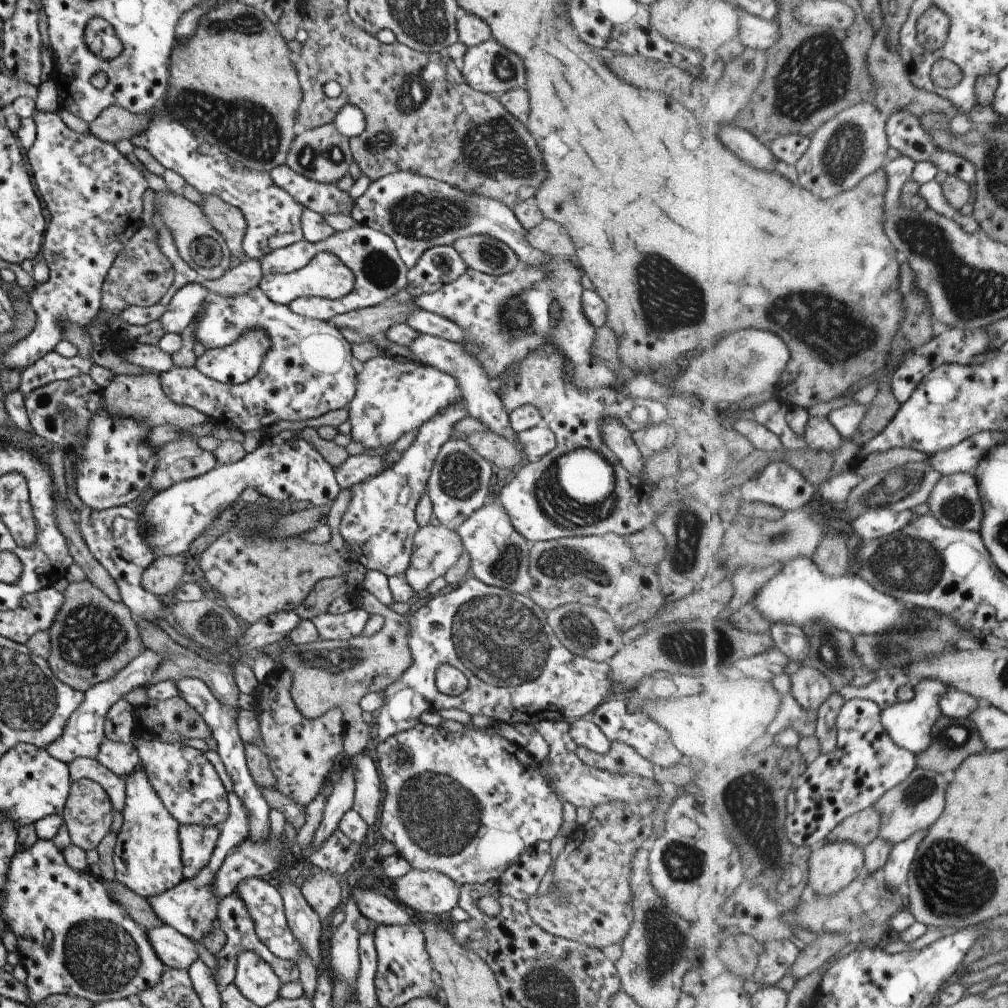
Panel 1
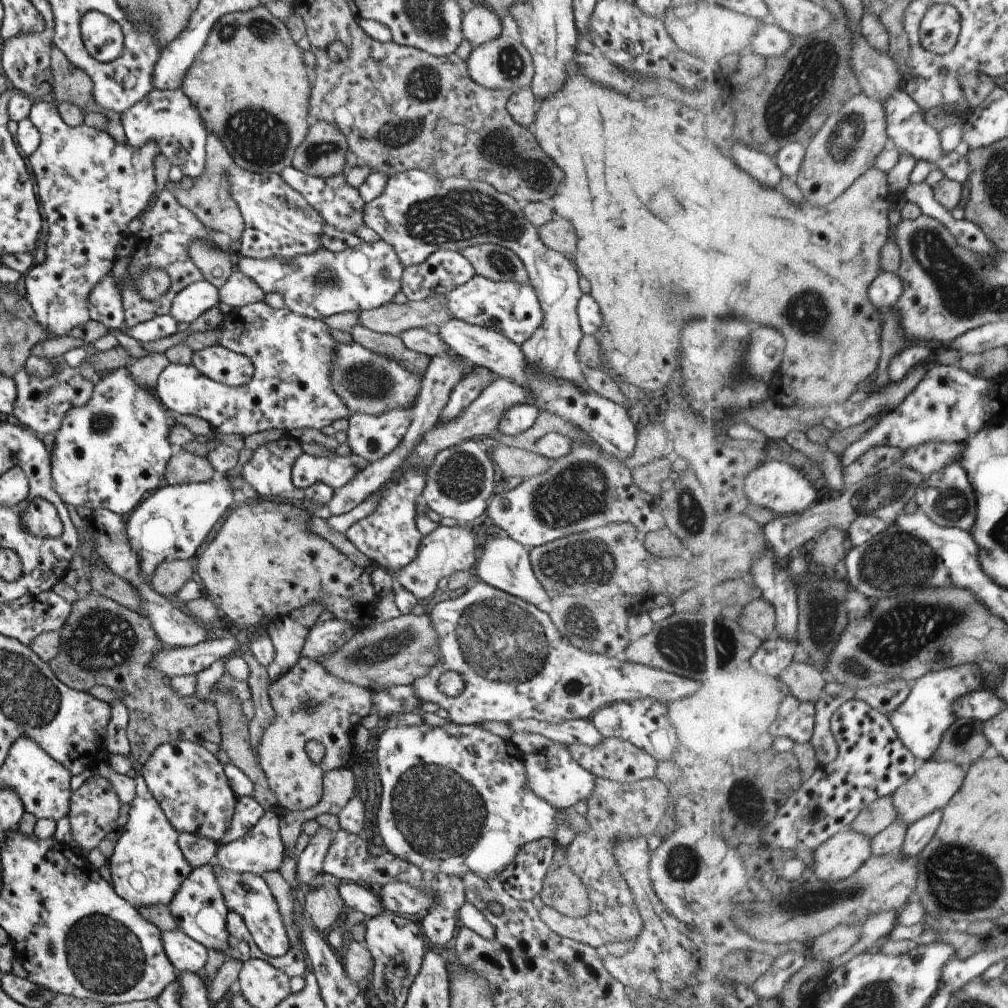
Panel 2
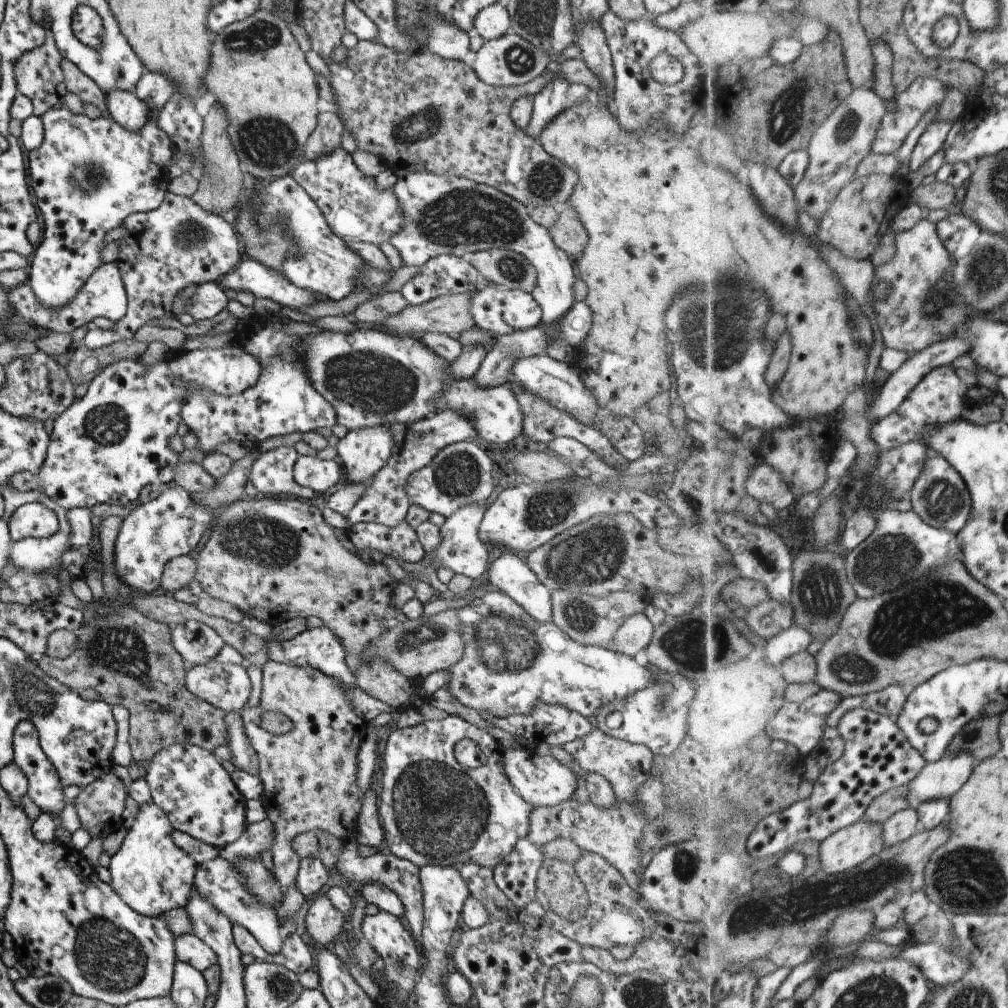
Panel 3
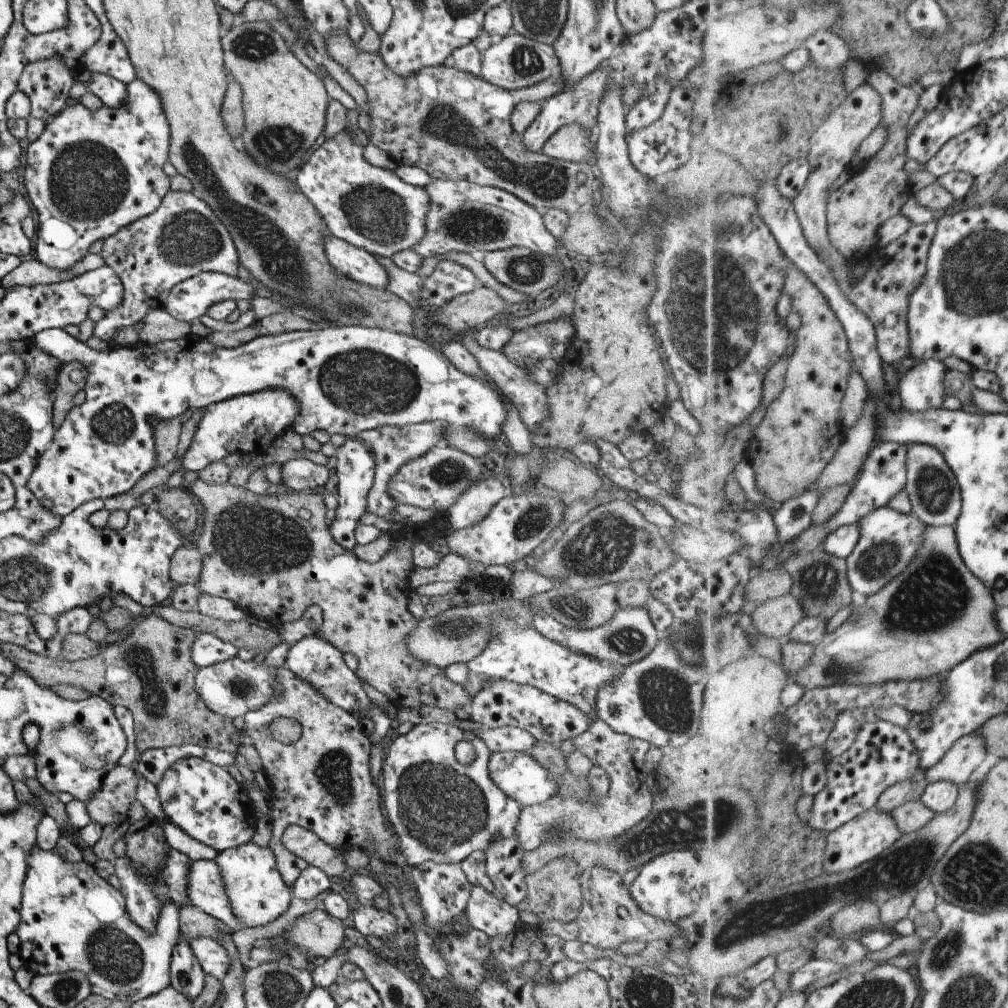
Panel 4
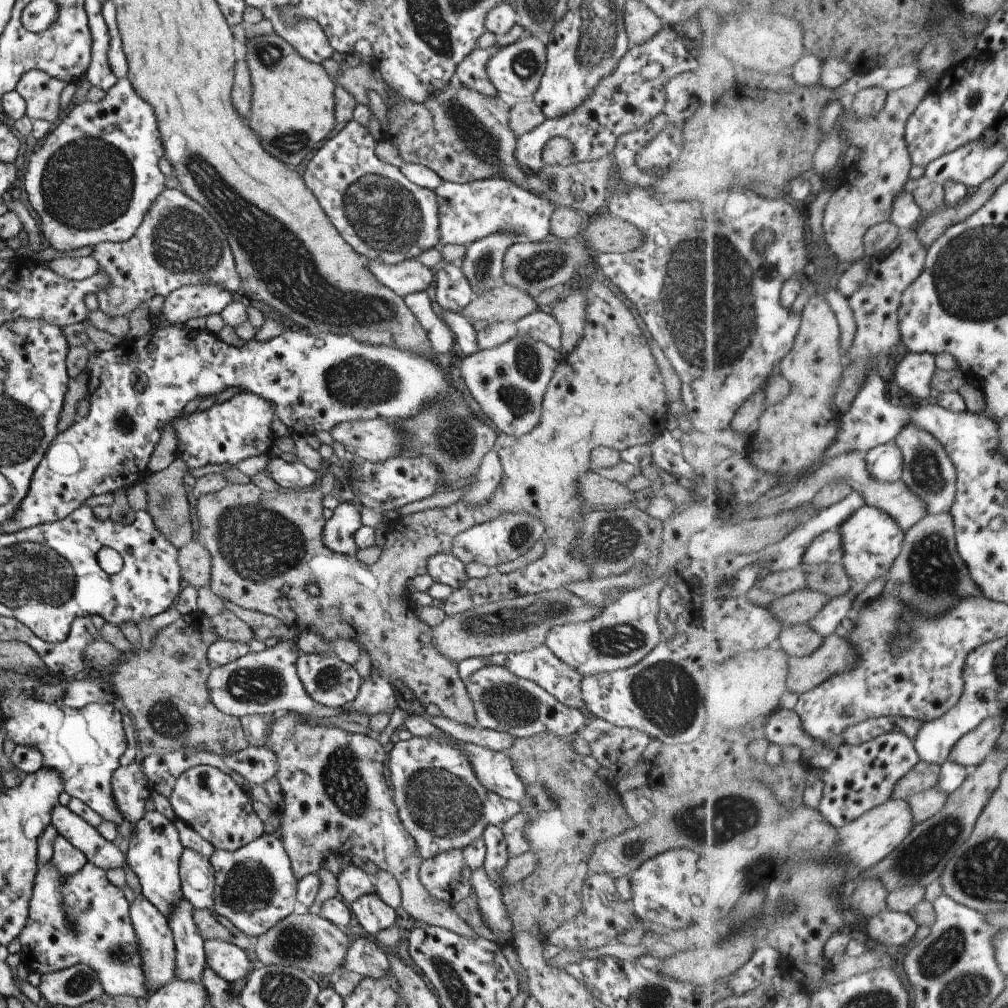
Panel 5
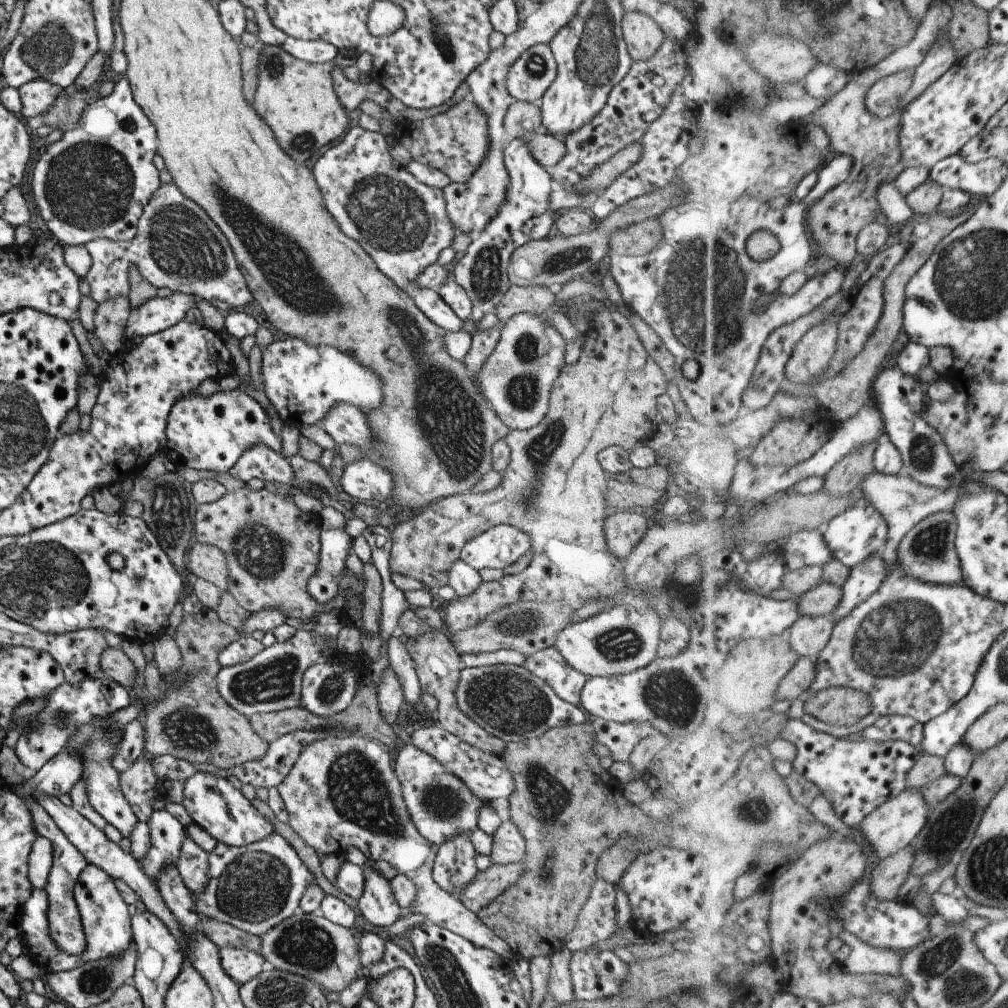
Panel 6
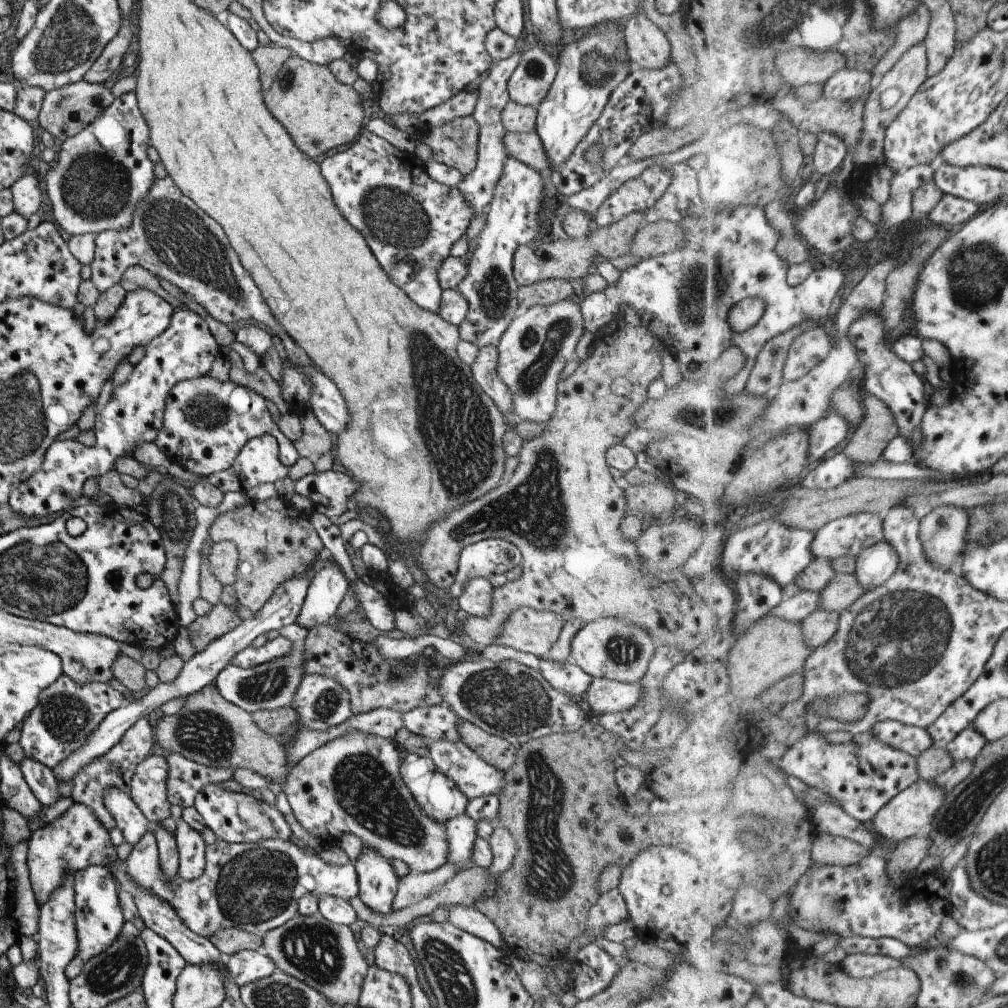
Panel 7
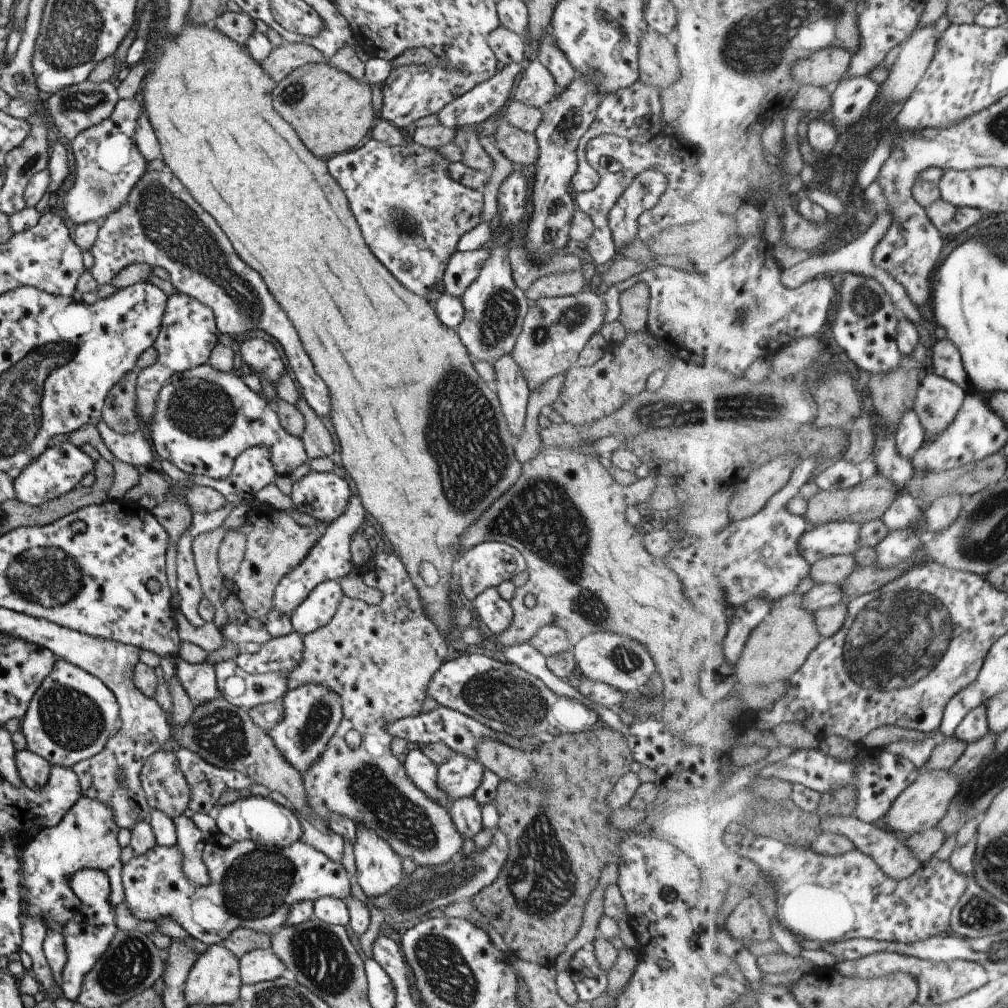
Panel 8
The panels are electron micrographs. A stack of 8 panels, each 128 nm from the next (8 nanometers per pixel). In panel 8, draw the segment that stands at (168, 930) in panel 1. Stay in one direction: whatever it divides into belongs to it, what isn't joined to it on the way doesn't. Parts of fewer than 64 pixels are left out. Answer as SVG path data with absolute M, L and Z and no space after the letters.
M269 948L250 950L238 960L239 978L243 985L275 980L285 970L285 964Z

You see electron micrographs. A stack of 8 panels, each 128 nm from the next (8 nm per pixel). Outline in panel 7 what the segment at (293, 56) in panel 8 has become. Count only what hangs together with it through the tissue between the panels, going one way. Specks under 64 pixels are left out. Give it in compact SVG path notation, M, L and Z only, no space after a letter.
M259 45L255 50L250 51L250 54L257 70L259 70L259 84L261 84L263 90L267 86L271 86L273 78L283 68L283 62L293 56L291 50L274 45Z

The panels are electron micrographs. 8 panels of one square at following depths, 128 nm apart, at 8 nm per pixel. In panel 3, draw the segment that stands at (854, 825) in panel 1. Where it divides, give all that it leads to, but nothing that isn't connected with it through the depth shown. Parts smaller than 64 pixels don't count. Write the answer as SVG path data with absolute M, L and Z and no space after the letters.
M908 786L887 792L879 796L865 812L864 819L868 822L884 826L896 813L911 807L906 798Z

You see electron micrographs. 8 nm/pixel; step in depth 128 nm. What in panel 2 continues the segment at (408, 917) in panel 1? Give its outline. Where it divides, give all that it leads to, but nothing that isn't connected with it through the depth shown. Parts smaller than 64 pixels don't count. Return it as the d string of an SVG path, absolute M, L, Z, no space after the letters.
M342 882L336 887L343 905L351 911L359 911L366 919L378 916L384 912L376 894L365 890L363 886L349 882Z

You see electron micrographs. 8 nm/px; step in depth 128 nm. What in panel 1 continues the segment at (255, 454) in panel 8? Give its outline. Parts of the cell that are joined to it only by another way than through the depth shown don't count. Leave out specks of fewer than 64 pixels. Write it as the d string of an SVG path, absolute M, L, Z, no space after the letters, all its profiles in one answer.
M379 454L348 456L341 467L333 469L334 478L340 490L380 474L386 468L386 458Z

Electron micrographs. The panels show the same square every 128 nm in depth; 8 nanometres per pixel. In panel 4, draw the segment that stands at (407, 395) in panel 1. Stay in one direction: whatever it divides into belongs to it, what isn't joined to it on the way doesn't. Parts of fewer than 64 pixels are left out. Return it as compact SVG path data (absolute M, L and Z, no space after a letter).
M346 437L345 441L335 450L335 476L337 488L335 498L337 507L335 520L328 526L328 532L336 545L344 550L352 551L356 546L354 531L358 518L366 512L366 497L374 480L375 460L370 446L357 437Z

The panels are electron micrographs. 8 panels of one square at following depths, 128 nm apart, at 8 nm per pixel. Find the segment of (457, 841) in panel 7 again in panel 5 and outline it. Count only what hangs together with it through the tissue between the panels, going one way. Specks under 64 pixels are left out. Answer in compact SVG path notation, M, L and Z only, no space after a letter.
M458 849L423 859L418 869L418 880L431 899L451 907L465 900L472 892L470 871Z

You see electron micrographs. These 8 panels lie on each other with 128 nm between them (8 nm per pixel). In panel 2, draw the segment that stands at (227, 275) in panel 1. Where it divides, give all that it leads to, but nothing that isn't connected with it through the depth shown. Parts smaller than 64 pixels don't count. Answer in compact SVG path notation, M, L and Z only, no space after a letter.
M232 272L226 282L217 288L218 301L231 308L241 308L247 304L255 304L263 300L265 294L249 278L241 273Z

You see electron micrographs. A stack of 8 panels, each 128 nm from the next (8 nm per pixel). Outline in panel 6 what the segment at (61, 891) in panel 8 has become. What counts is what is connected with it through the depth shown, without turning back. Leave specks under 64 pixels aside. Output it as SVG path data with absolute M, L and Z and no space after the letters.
M38 835L32 843L28 857L28 880L35 889L45 887L52 866L52 845L46 837Z

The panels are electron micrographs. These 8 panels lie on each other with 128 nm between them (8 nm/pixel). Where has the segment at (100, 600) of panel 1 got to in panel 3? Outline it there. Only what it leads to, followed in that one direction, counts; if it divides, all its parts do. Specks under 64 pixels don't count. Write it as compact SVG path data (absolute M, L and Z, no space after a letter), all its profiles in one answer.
M131 606L106 607L95 612L91 622L77 628L76 647L65 660L49 660L45 675L79 693L93 689L99 700L107 705L120 705L128 711L128 738L132 760L138 766L147 763L161 749L173 744L188 743L207 751L227 743L224 712L203 700L192 696L184 688L187 664L170 644L170 630L161 622L146 618Z

